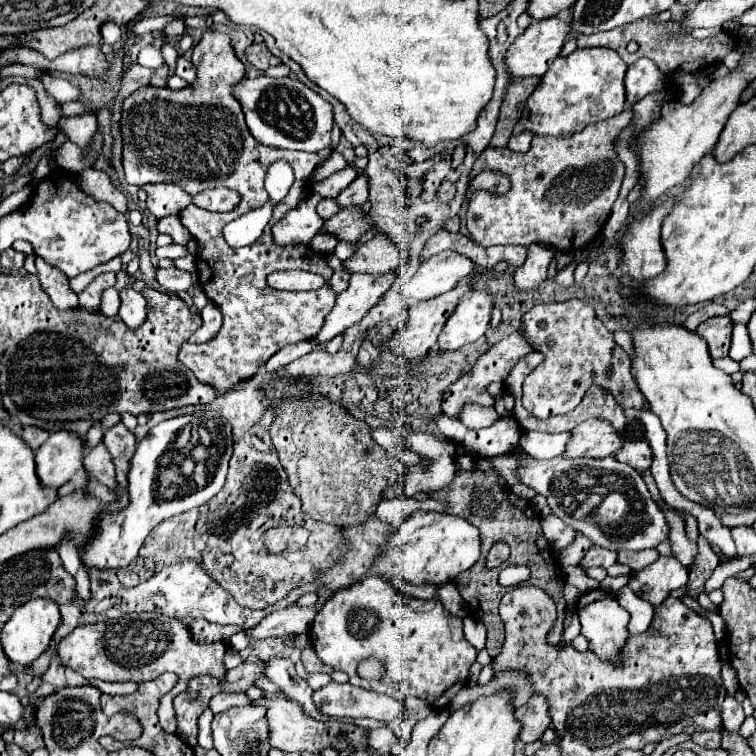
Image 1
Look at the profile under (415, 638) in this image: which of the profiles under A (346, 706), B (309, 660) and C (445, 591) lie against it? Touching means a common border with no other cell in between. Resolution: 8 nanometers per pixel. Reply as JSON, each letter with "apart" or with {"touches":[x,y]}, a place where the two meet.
{"A":{"touches":[376,691]},"B":{"touches":[320,658]},"C":{"touches":[447,609]}}

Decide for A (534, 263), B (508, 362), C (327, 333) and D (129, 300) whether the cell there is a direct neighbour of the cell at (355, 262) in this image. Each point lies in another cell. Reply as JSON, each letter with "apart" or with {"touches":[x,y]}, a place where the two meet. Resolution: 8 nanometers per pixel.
{"A":"apart","B":"apart","C":{"touches":[374,274]},"D":"apart"}

